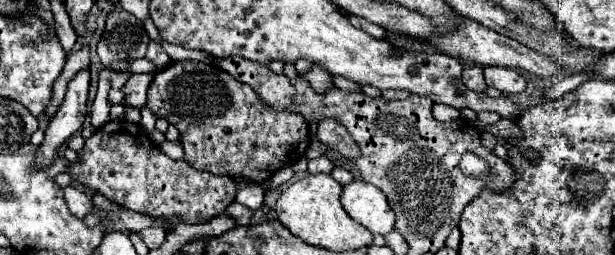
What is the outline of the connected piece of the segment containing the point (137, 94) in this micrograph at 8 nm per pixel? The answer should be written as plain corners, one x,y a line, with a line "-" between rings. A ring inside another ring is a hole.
146,73
146,75
130,75
130,79
126,81
126,85
122,87
124,93
124,105
126,107
144,107
146,105
146,91
148,85
152,81
154,73

